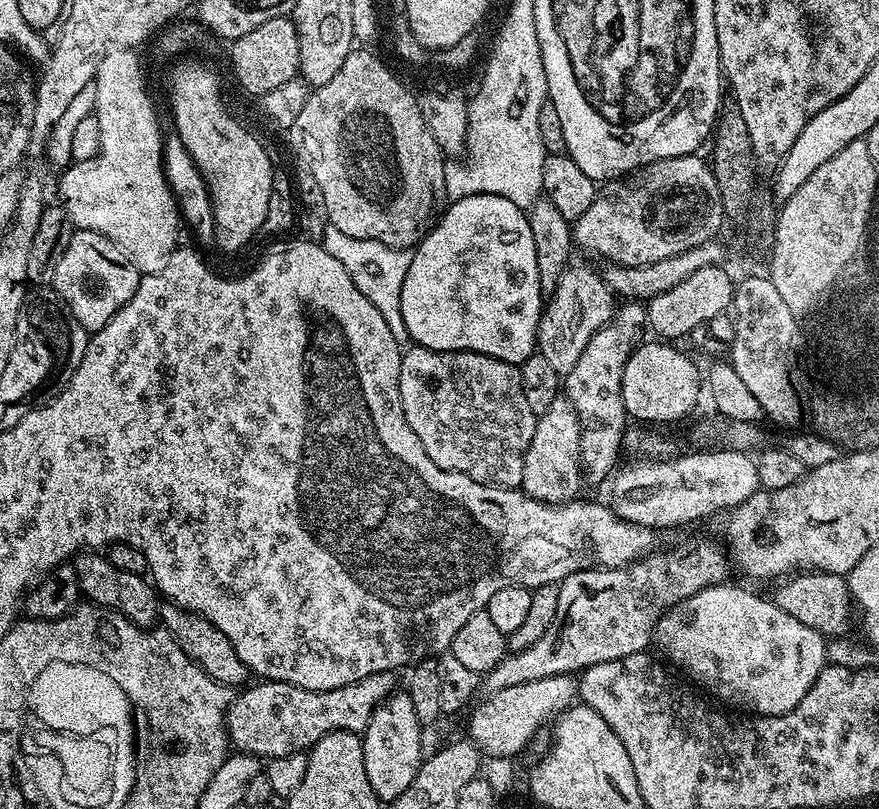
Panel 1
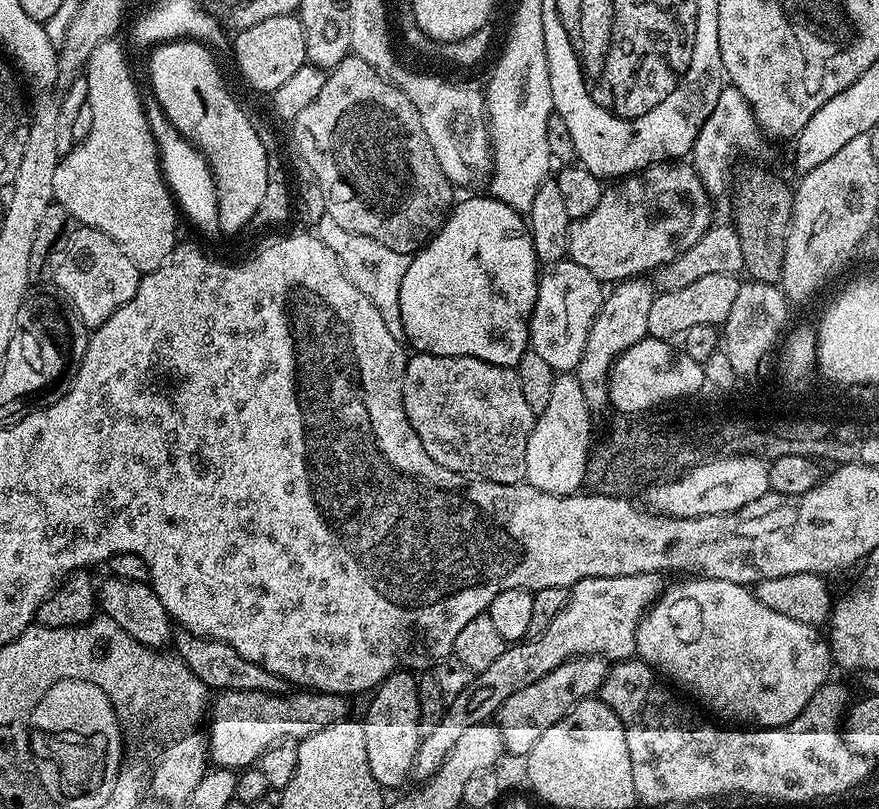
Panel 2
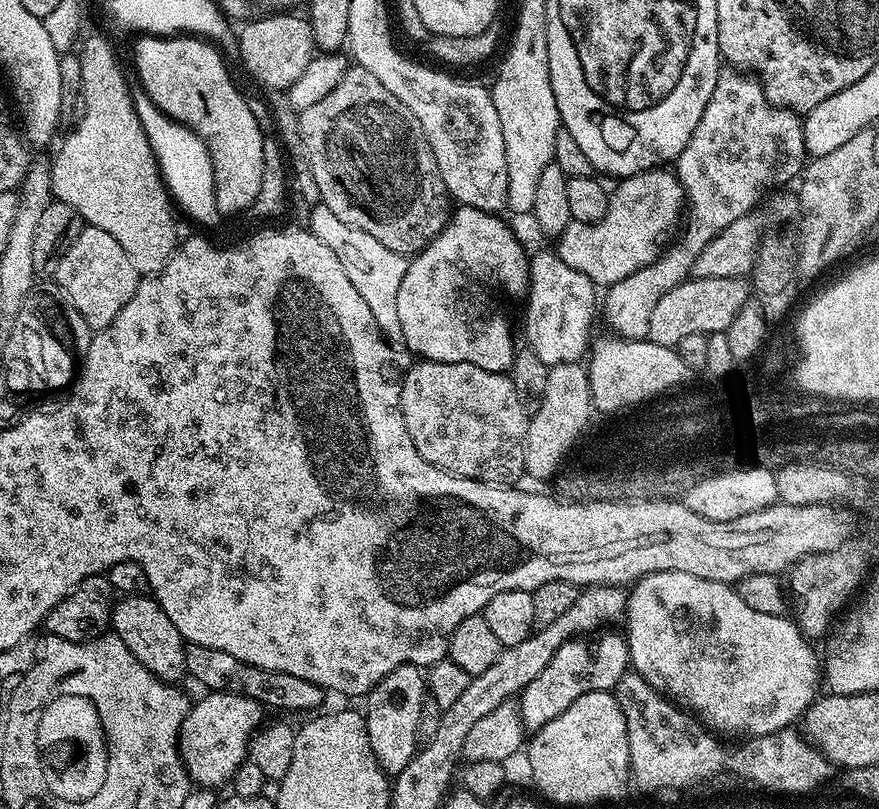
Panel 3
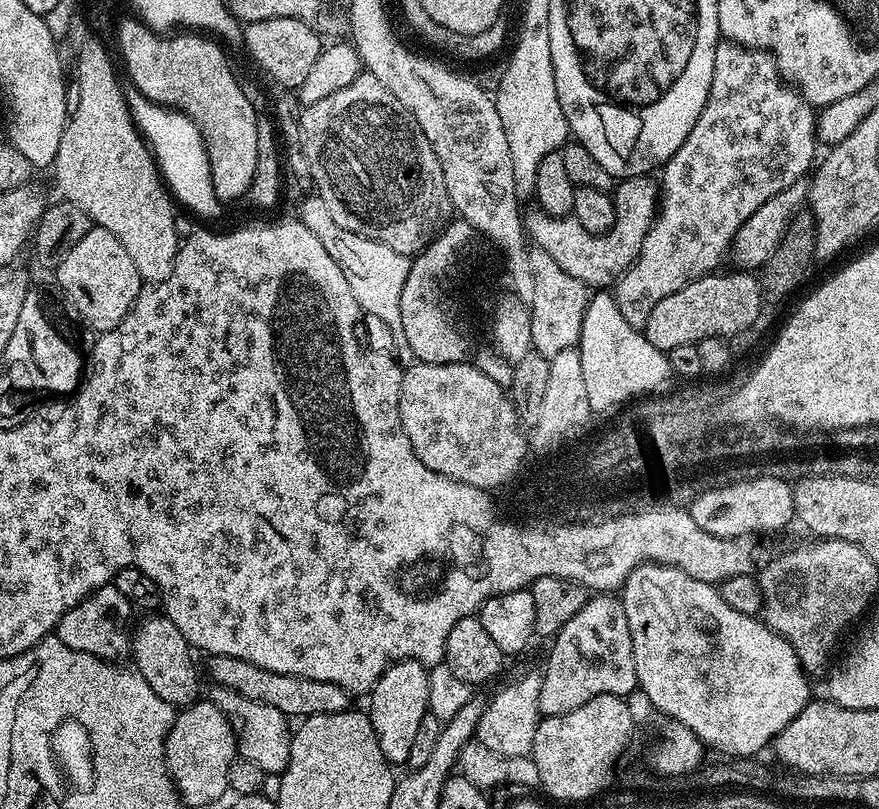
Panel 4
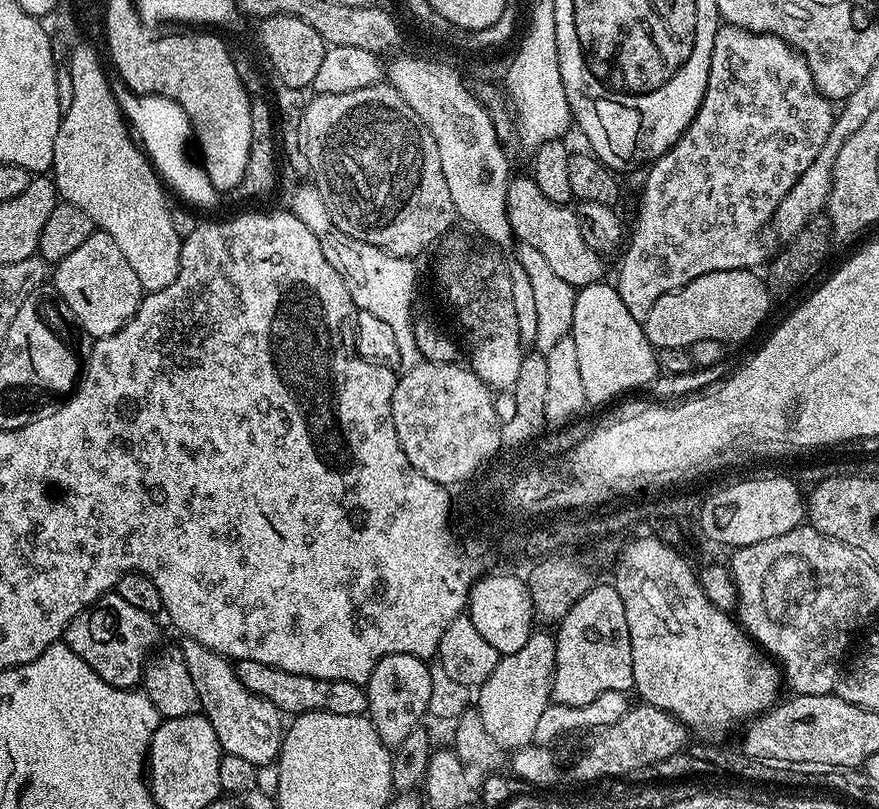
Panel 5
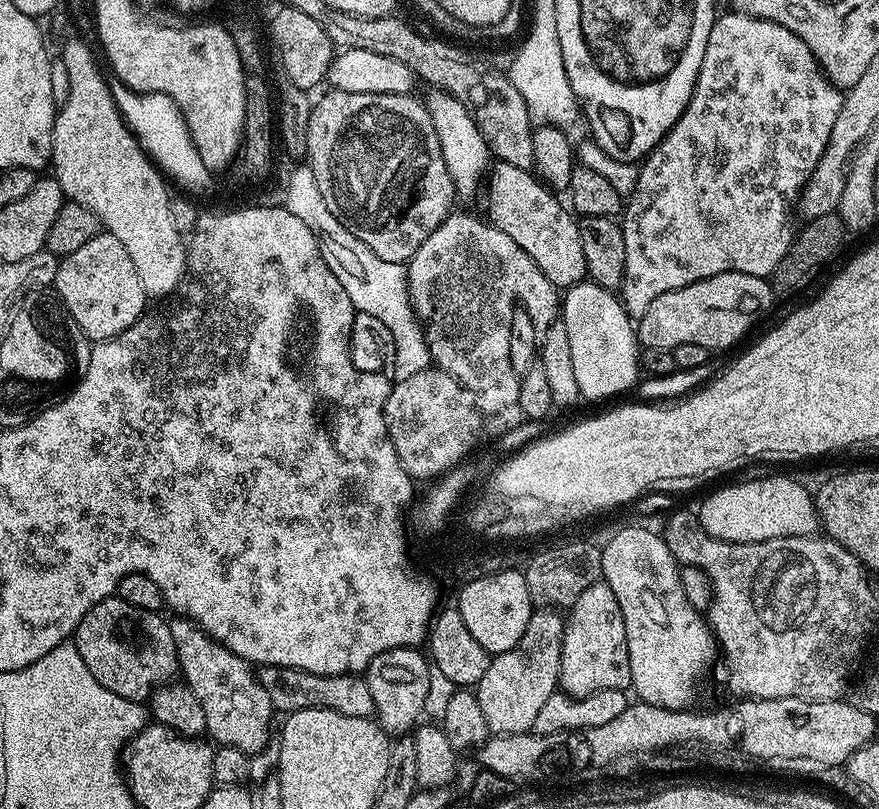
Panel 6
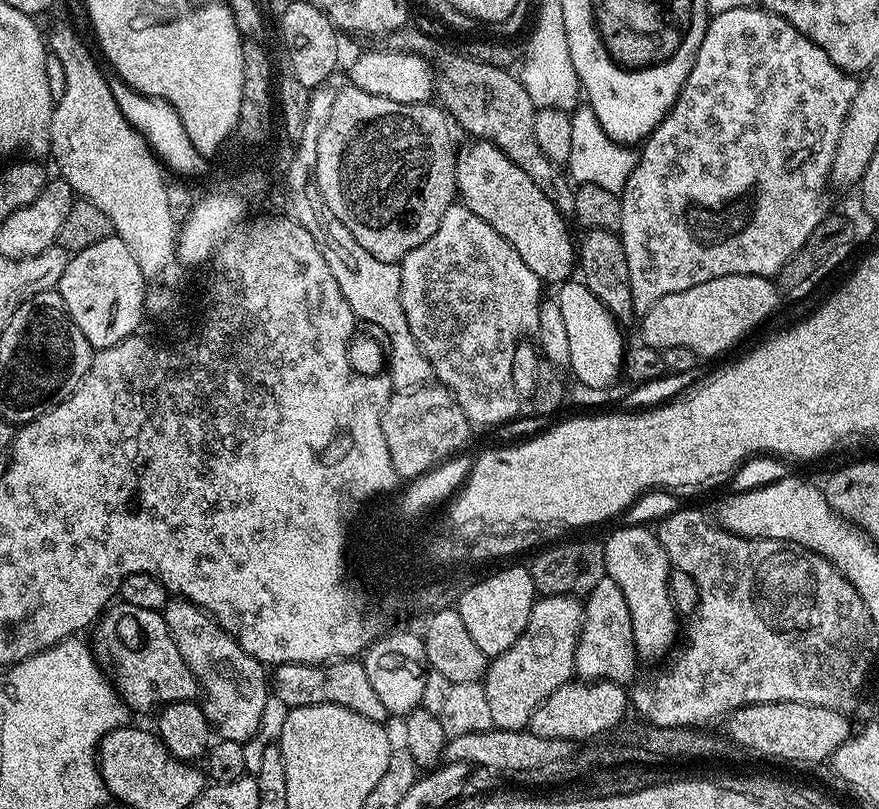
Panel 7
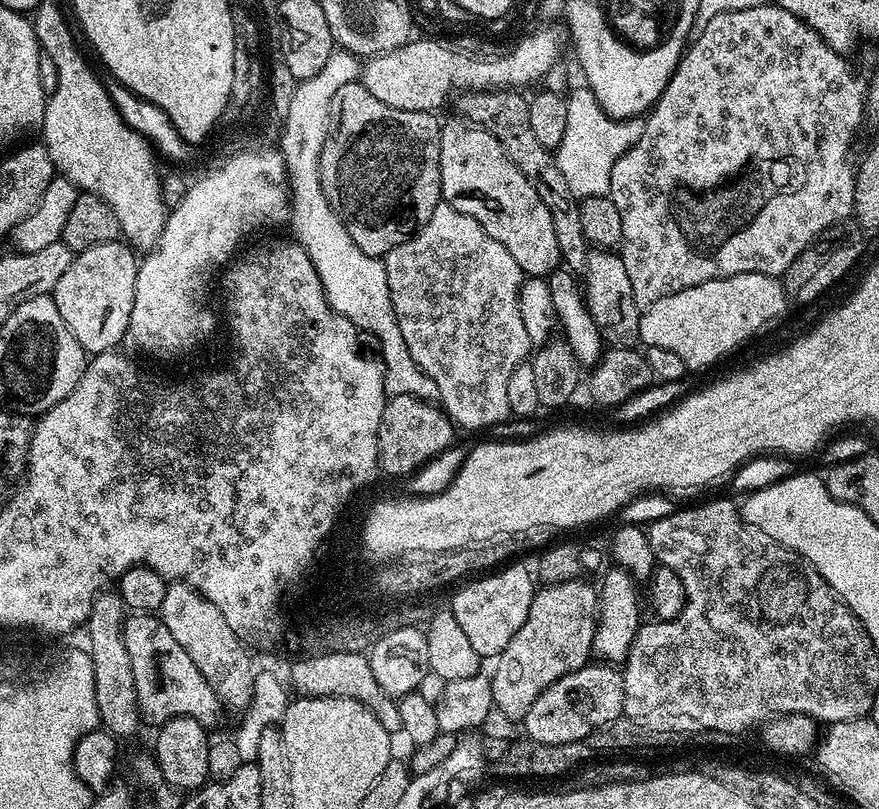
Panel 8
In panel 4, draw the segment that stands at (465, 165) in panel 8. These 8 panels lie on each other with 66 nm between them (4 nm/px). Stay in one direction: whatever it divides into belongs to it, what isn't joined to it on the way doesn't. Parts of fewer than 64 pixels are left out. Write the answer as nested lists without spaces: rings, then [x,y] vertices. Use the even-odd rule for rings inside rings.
[[[651,175],[630,176],[615,185],[612,201],[616,207],[614,226],[603,236],[582,230],[582,222],[575,220],[571,214],[549,216],[547,212],[533,210],[529,216],[527,213],[523,217],[527,239],[535,247],[546,250],[546,254],[550,254],[550,258],[566,270],[569,281],[580,280],[592,290],[607,289],[615,285],[621,274],[640,256],[642,242],[656,220],[660,190]]]

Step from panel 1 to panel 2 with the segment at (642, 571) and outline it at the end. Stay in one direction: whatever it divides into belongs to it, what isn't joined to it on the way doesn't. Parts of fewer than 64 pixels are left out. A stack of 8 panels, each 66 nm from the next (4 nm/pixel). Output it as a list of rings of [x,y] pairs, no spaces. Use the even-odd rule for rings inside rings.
[[[655,572],[629,576],[595,576],[582,578],[573,584],[568,601],[541,636],[527,642],[516,642],[505,647],[502,654],[486,670],[475,673],[468,688],[453,700],[447,701],[442,718],[434,730],[421,739],[412,776],[417,781],[429,780],[446,762],[446,754],[454,750],[458,737],[469,726],[491,721],[500,707],[518,690],[538,682],[550,670],[575,656],[603,656],[609,662],[619,662],[636,656],[636,628],[645,612],[659,598],[662,591],[661,577]],[[529,643],[529,644],[528,644]]]

